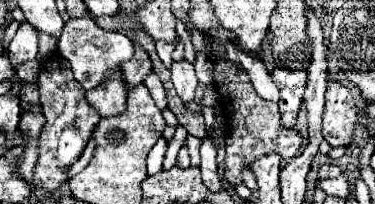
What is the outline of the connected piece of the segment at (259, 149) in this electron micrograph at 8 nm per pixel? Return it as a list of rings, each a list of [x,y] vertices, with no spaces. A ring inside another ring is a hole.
[[[215,64],[215,88],[219,92],[221,102],[229,112],[229,134],[225,138],[225,166],[223,176],[229,184],[241,182],[241,168],[259,160],[269,152],[277,152],[279,156],[297,156],[297,148],[301,146],[301,136],[295,128],[283,128],[279,122],[279,110],[275,102],[267,102],[257,96],[249,76],[243,68],[233,68],[233,64]]]

